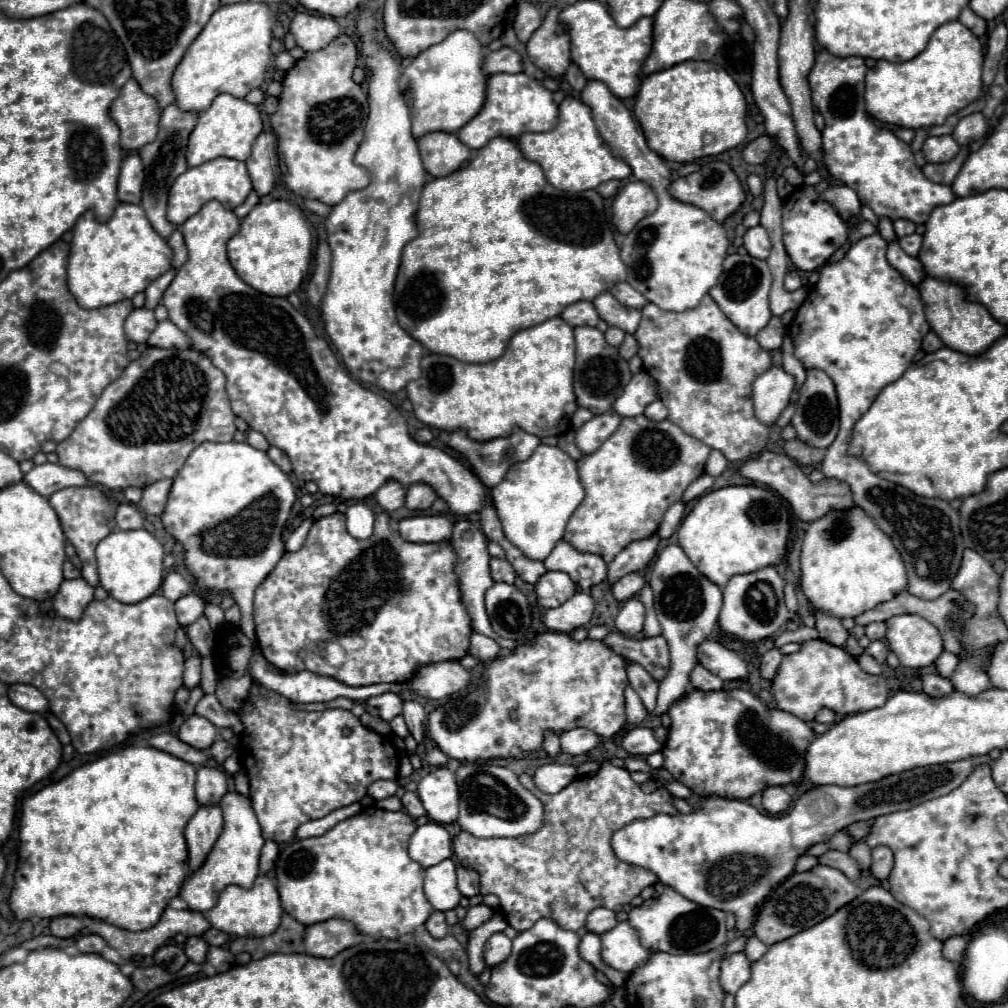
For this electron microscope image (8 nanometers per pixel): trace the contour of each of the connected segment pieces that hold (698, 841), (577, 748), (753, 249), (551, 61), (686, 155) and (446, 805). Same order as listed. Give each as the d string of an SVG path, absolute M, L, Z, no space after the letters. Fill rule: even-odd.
M990 756L914 768L880 782L852 788L814 786L782 816L762 814L744 800L708 796L688 814L656 814L622 826L612 834L612 850L618 860L650 870L662 884L698 906L732 912L736 928L744 932L752 928L762 900L766 900L770 890L794 872L796 860L810 846L828 842L836 832L858 820L872 820L890 812L906 810L952 792L966 780L974 766L982 762L990 762Z
M574 728L574 730L576 730L576 740L574 738L562 738L562 752L586 754L600 742L600 738L588 728Z
M760 224L754 226L754 228L748 228L746 234L744 234L744 248L748 250L750 256L766 260L768 254L770 254L770 248L772 248L768 232Z
M552 6L546 12L540 28L526 42L528 58L554 78L562 76L570 64L570 36L568 32L556 32L560 24L558 14L560 8Z
M682 62L668 70L654 72L646 76L640 84L640 90L635 96L633 115L637 123L642 126L644 138L658 156L672 162L692 162L706 156L718 156L746 140L746 100L740 92L738 84L732 76L714 62Z
M446 766L432 770L418 782L418 796L434 822L448 824L458 818L458 784Z

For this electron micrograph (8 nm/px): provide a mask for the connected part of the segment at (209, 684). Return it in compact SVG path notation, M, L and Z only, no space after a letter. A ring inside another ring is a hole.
M204 662L202 664L202 680L200 680L200 686L206 694L212 694L216 690L216 682L218 682L218 676L216 676L216 668L214 664L210 662Z

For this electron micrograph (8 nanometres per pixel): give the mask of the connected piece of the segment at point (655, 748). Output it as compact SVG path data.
M634 728L624 736L622 748L632 756L648 756L660 752L662 744L654 738L654 732L650 728Z

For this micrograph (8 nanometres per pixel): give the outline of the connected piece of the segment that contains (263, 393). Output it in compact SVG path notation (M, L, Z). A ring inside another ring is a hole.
M218 200L206 202L194 216L190 216L180 226L188 248L188 260L176 272L162 298L162 304L168 308L168 318L190 336L192 348L204 352L212 364L224 372L232 412L244 418L252 430L262 432L272 446L284 450L290 456L294 474L300 480L316 482L322 494L332 494L342 500L362 500L388 480L398 480L406 488L414 482L426 482L448 502L452 514L466 516L482 510L482 502L490 490L468 470L468 466L440 448L412 440L400 410L384 396L362 388L362 384L350 378L328 342L316 336L304 314L300 314L286 298L260 294L238 278L226 256L226 242L238 228L238 216Z

